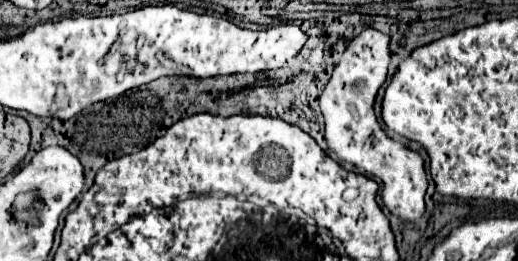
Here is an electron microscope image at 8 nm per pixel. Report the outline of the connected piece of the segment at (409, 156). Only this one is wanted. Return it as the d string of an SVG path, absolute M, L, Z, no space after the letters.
M367 27L349 43L319 99L325 117L325 141L339 159L359 167L361 171L377 177L383 183L381 199L393 215L401 217L403 221L415 221L425 213L425 161L417 151L411 151L409 147L393 141L381 129L373 111L377 91L387 79L389 63L389 35Z

